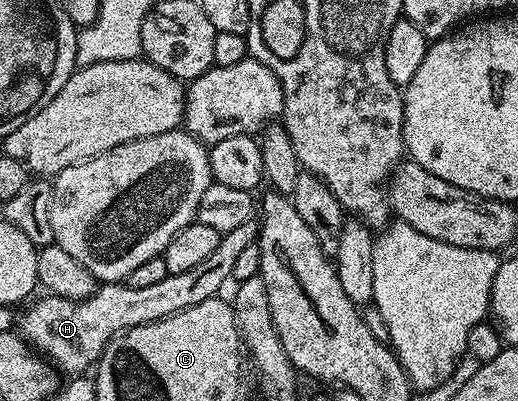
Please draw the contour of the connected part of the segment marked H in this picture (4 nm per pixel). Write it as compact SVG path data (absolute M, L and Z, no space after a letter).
M249 222L238 226L238 230L223 233L217 248L210 258L183 274L168 274L162 282L151 286L130 286L127 282L104 282L97 287L94 294L85 300L58 298L47 294L41 295L37 304L27 305L28 313L19 317L18 332L35 351L43 354L61 373L84 374L99 360L104 347L118 334L134 326L158 322L178 314L198 302L206 302L217 295L224 283L232 280L234 261L242 249L257 243L258 228Z

